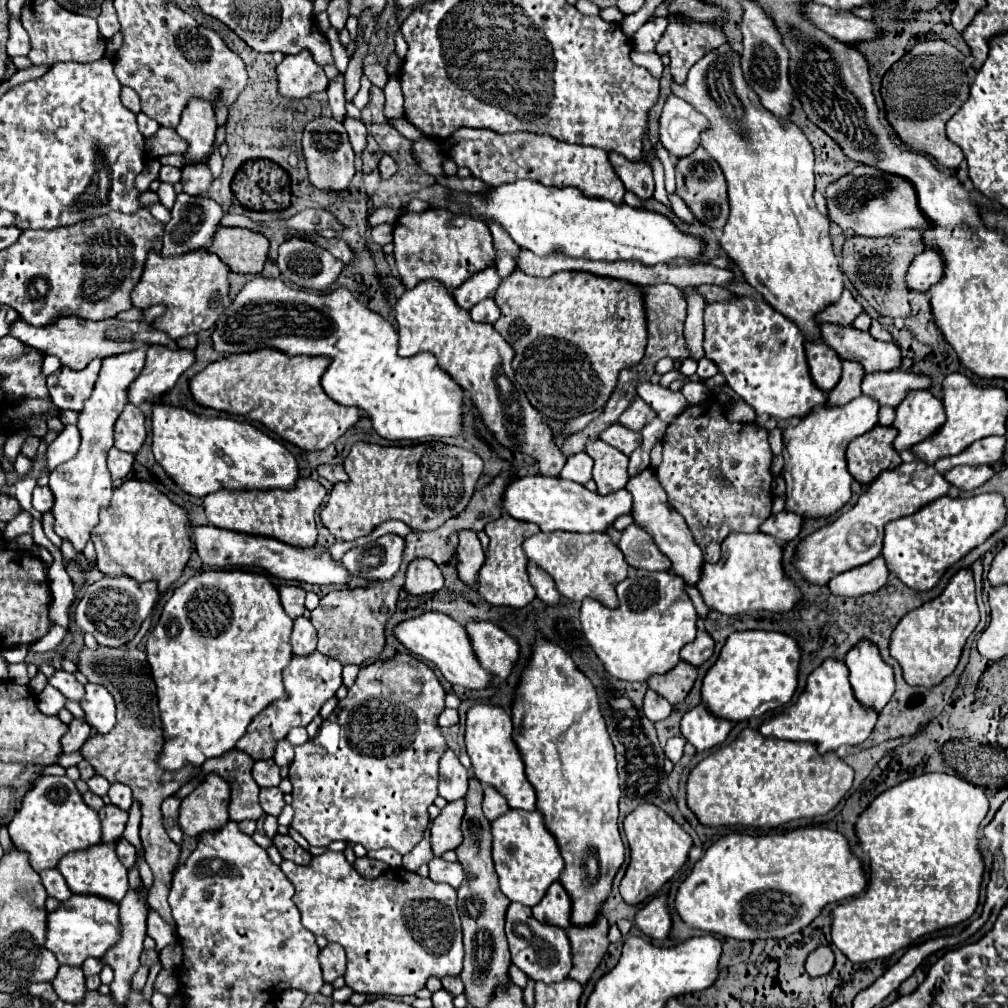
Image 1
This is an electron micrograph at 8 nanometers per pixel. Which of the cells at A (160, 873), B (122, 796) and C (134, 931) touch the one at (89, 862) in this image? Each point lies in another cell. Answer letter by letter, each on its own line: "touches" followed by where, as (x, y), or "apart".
A: apart
B: apart
C: touches (124, 895)

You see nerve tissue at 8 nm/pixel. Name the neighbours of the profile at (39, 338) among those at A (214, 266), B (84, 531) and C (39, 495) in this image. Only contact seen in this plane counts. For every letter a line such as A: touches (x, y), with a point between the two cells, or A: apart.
A: touches (164, 333)
B: touches (124, 352)
C: apart

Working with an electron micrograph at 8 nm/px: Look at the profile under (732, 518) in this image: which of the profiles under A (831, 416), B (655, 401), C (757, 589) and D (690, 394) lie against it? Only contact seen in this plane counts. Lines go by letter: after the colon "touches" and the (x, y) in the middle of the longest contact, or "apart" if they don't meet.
A: touches (763, 520)
B: touches (679, 414)
C: touches (723, 542)
D: touches (701, 403)

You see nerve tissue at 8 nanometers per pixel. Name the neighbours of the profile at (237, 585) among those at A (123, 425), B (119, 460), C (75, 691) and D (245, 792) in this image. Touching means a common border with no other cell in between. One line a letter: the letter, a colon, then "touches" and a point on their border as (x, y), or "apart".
A: apart
B: apart
C: apart
D: touches (216, 757)

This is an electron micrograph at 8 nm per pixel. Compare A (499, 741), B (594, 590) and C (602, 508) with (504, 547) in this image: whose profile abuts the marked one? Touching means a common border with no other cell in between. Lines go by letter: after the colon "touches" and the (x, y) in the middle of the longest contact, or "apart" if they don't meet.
A: apart
B: touches (523, 542)
C: touches (520, 519)

